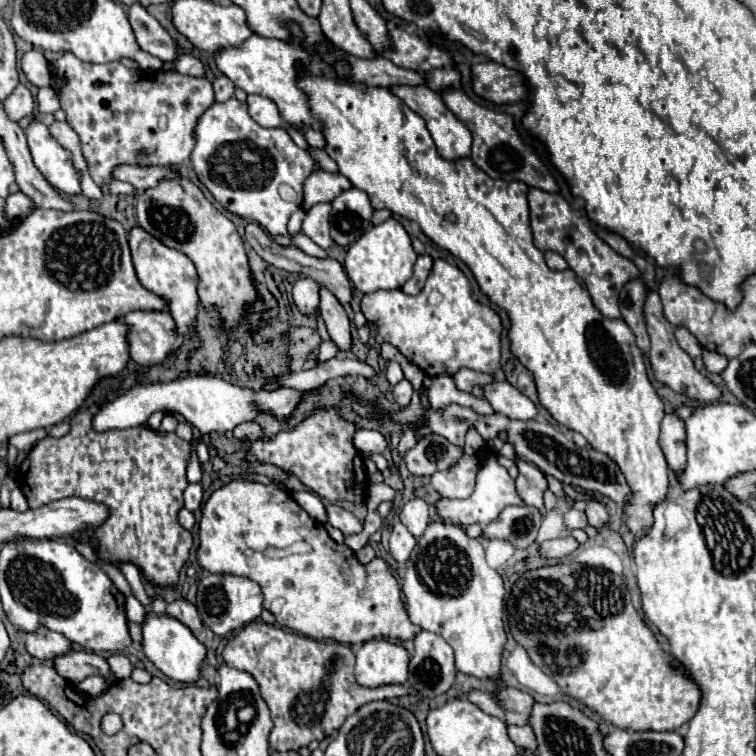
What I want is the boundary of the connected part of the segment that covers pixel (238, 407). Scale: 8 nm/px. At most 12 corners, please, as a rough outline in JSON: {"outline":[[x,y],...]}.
{"outline":[[189,376],[135,384],[101,404],[95,432],[181,414],[201,434],[261,412],[287,420],[305,392]]}

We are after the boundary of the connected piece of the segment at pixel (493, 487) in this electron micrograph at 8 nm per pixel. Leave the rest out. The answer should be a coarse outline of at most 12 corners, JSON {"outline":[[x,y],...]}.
{"outline":[[485,450],[475,492],[437,502],[443,520],[487,526],[523,504],[513,478]]}

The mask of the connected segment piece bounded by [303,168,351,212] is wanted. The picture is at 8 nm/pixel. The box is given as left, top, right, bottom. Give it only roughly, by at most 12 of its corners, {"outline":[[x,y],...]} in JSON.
{"outline":[[313,170],[305,178],[303,210],[331,202],[351,184],[341,174]]}

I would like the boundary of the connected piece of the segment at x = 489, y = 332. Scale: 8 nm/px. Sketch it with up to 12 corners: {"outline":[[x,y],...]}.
{"outline":[[445,260],[417,296],[365,294],[377,344],[427,376],[493,374],[501,318]]}

